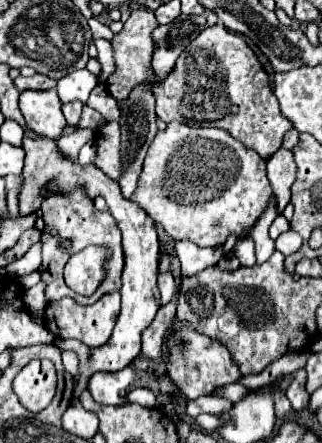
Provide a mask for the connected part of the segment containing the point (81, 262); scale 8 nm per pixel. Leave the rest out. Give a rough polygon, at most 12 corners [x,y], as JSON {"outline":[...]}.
{"outline":[[106,249],[74,253],[64,281],[78,295],[92,295],[104,279]]}

